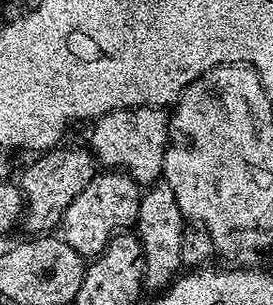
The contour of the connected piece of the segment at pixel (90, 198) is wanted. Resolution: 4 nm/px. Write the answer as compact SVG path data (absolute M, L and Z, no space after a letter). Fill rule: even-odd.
M103 169L77 193L77 201L65 209L61 224L61 238L78 255L94 257L100 255L114 235L136 226L139 217L140 184L122 169Z

